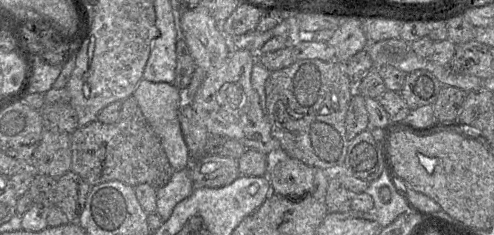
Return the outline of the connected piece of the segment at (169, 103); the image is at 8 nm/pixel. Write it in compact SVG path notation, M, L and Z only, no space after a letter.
M140 80L133 93L145 119L159 137L162 148L175 171L183 170L191 163L188 147L184 140L178 119L179 108L183 104L183 92L173 83Z

